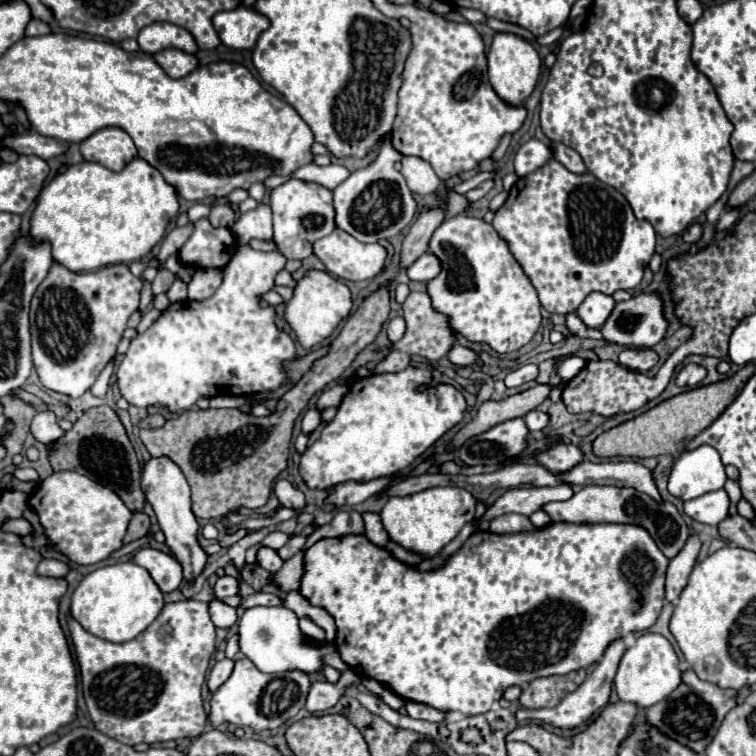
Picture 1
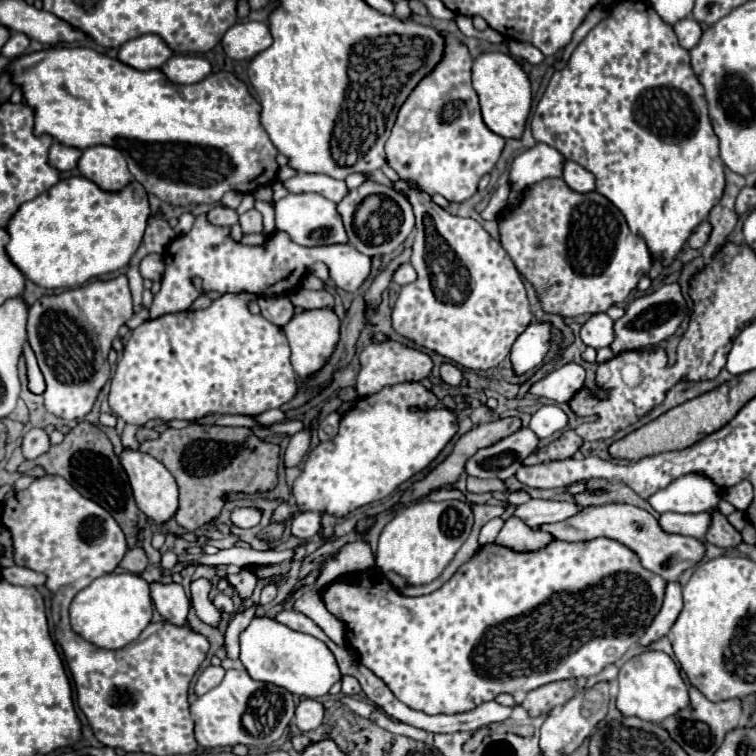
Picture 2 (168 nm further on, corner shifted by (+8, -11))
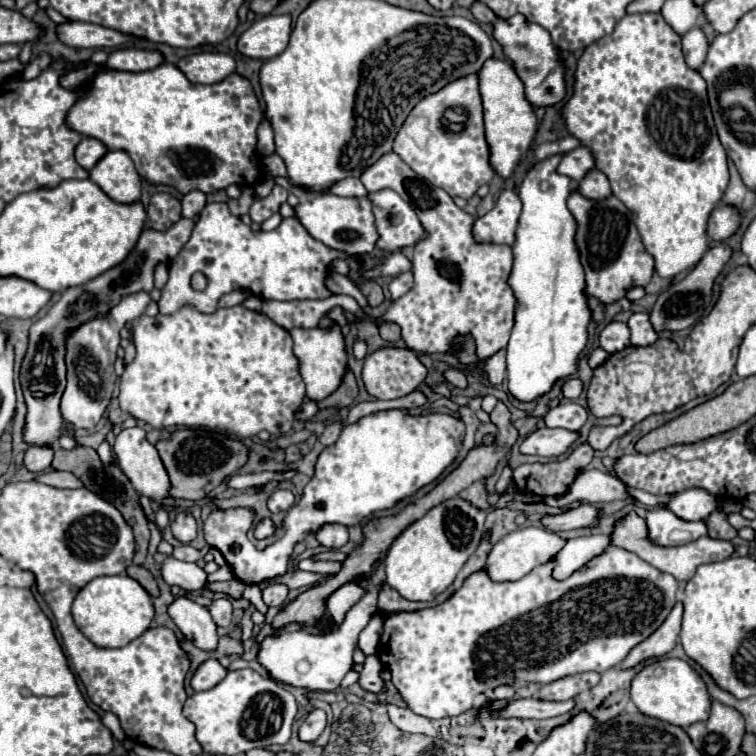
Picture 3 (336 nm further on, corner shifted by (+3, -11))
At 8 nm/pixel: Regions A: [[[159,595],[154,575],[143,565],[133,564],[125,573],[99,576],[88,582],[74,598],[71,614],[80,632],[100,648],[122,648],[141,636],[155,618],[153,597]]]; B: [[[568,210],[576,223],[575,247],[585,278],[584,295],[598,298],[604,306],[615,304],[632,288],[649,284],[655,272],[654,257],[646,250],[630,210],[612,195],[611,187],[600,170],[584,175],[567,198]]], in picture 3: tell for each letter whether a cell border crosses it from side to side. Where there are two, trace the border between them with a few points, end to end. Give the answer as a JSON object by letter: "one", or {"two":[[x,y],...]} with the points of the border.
{"A":{"two":[[124,573],[133,577],[152,597]]},"B":{"two":[[575,189],[589,199],[602,199],[611,195]]}}

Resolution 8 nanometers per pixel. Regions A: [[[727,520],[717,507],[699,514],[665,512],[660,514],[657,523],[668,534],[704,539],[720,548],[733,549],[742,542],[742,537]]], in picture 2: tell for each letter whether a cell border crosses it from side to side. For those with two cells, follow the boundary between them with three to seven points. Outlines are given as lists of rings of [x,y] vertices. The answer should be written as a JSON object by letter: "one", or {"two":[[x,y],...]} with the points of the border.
{"A":{"two":[[710,512],[710,523],[704,538]]}}

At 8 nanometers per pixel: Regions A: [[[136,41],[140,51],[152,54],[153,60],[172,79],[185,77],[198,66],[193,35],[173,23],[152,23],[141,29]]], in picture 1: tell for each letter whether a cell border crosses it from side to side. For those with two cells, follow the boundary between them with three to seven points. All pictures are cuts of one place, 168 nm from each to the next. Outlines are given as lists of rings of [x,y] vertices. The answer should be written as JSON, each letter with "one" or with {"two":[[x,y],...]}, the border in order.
{"A":{"two":[[151,53],[171,47],[178,48],[195,56]]}}

